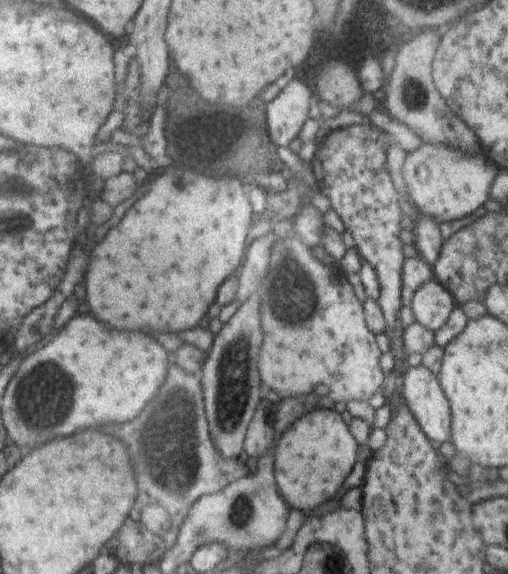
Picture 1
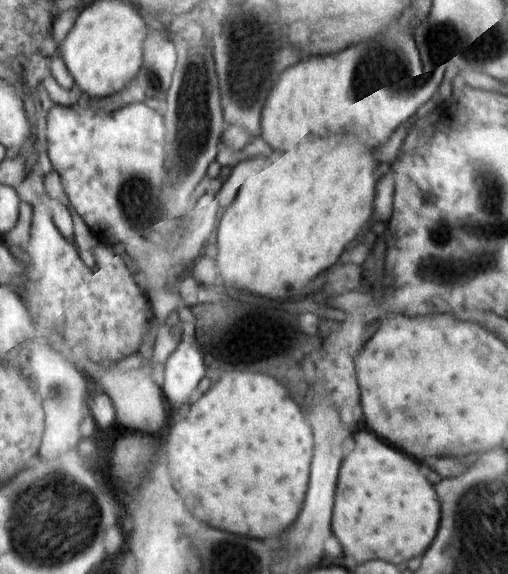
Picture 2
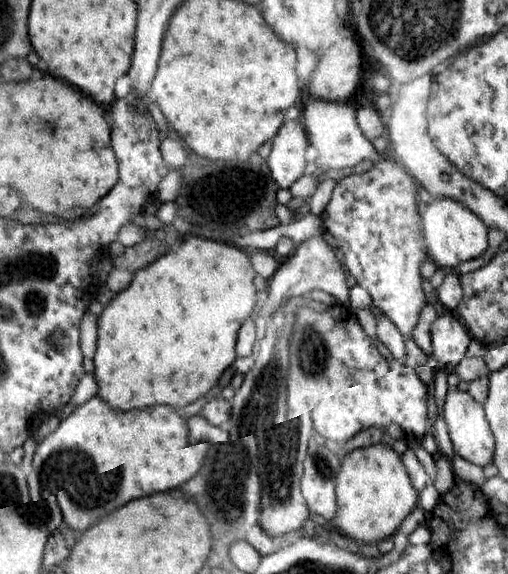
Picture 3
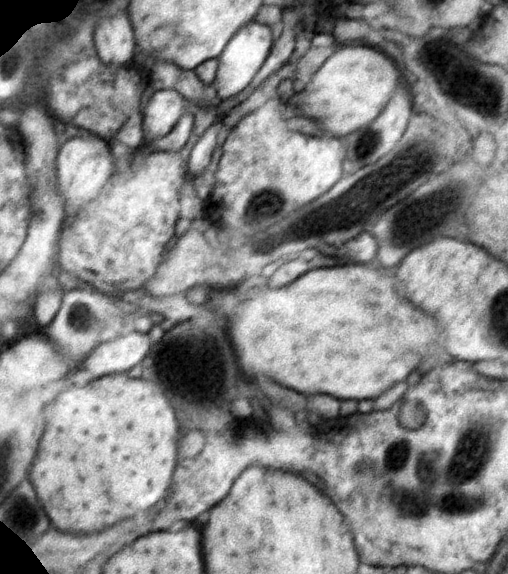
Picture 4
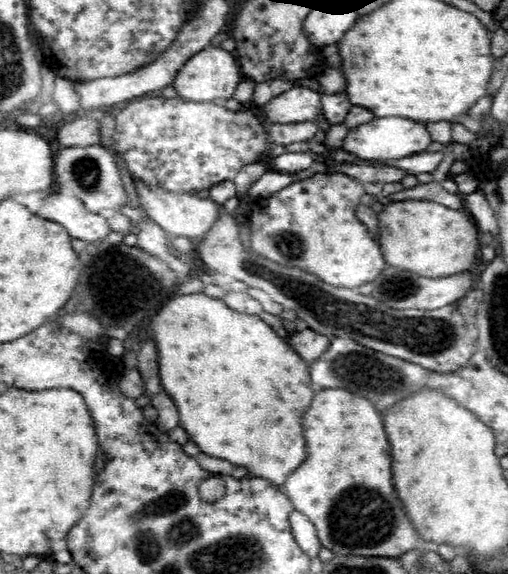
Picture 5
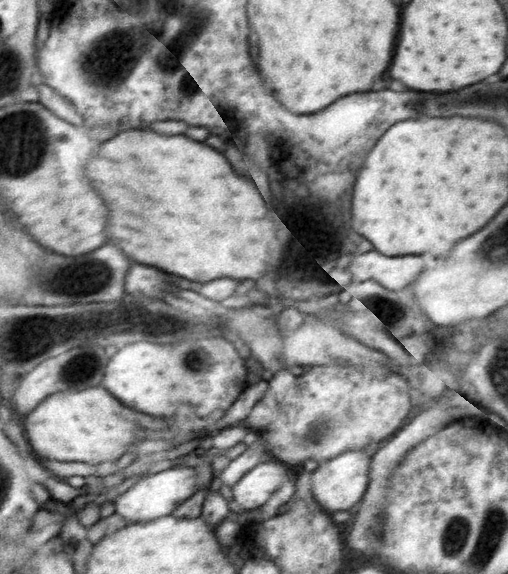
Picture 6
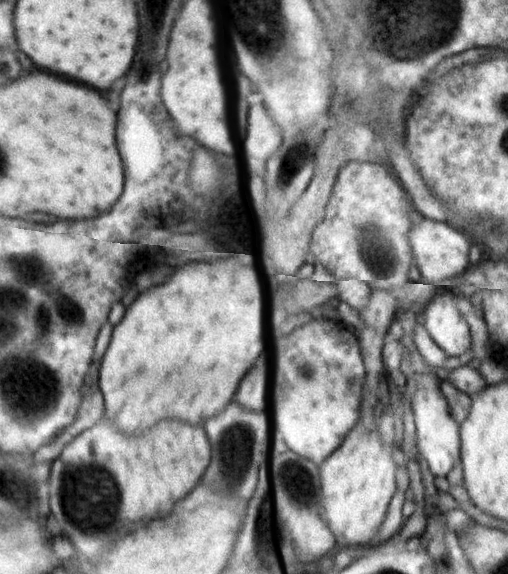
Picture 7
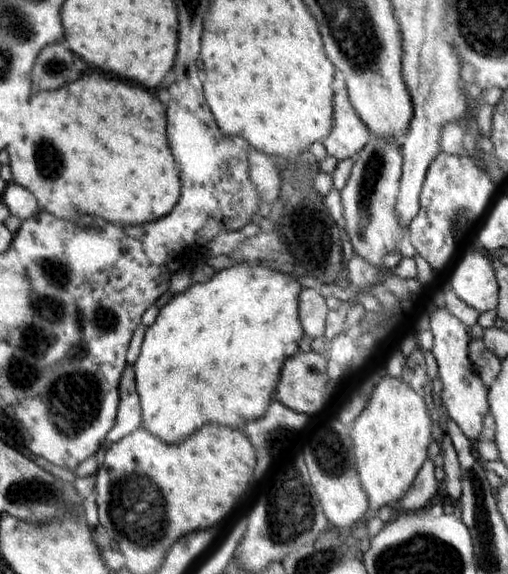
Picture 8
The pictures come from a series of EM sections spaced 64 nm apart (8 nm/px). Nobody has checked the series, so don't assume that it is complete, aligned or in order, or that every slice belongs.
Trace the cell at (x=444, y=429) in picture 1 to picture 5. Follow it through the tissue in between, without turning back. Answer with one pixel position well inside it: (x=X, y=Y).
(x=387, y=137)

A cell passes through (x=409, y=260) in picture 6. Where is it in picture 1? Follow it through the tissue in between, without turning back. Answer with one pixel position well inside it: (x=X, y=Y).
(x=285, y=117)

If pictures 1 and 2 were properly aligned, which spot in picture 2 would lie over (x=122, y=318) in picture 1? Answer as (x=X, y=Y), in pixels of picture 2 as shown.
(x=334, y=150)

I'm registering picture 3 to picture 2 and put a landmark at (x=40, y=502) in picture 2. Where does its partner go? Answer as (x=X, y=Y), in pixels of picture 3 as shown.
(x=427, y=26)

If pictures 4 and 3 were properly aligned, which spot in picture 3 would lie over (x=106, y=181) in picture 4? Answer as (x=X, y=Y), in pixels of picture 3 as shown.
(x=431, y=249)

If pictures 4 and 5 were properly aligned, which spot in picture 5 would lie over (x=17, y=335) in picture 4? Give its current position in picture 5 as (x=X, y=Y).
(x=32, y=129)

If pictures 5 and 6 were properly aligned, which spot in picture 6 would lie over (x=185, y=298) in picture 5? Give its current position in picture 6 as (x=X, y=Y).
(x=270, y=267)

